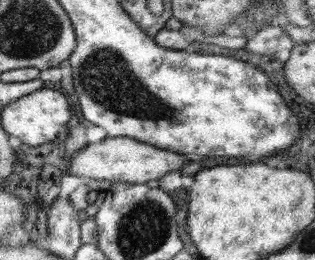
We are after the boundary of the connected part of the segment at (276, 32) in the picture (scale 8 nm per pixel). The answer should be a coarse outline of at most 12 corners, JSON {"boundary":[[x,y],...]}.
{"boundary":[[260,27],[245,51],[269,59],[295,43],[284,27]]}

